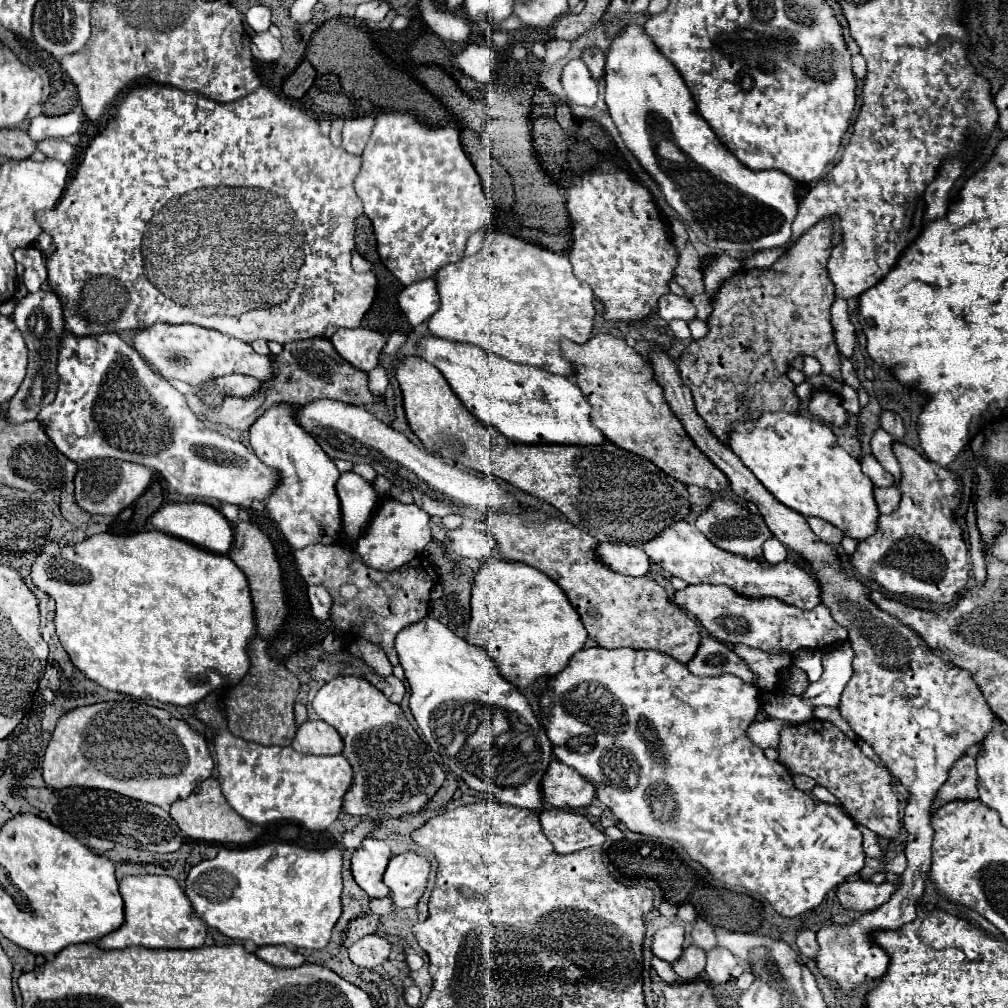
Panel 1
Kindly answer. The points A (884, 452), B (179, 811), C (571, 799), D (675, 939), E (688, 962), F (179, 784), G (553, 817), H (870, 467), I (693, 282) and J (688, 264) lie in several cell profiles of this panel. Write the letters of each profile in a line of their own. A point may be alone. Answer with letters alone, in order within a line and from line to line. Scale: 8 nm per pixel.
A
B
C
D
E
F
G
H
I J

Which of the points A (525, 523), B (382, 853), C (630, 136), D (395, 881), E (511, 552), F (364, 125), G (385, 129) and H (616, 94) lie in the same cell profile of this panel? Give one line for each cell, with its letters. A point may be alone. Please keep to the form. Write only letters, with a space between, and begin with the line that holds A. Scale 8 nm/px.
A E
B
C H
D
F
G

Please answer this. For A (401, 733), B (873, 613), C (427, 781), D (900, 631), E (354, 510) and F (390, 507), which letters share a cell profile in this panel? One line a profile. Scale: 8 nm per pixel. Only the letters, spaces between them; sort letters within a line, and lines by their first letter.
A C
B D
E
F

